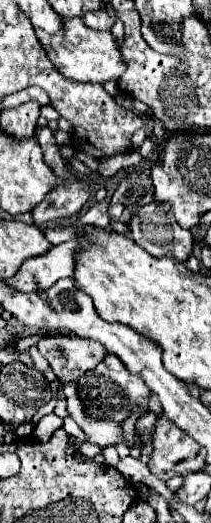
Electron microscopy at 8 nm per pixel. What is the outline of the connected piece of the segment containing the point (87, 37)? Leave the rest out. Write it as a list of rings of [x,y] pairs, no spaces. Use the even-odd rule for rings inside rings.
[[[81,18],[65,20],[61,34],[47,34],[47,32],[43,32],[39,28],[35,28],[35,34],[37,34],[41,46],[45,48],[49,60],[55,64],[55,68],[63,76],[73,78],[77,82],[103,84],[107,80],[117,80],[125,70],[125,64],[121,60],[121,50],[117,46],[115,38],[111,36],[111,32],[91,30],[91,28],[87,28],[83,24]]]

